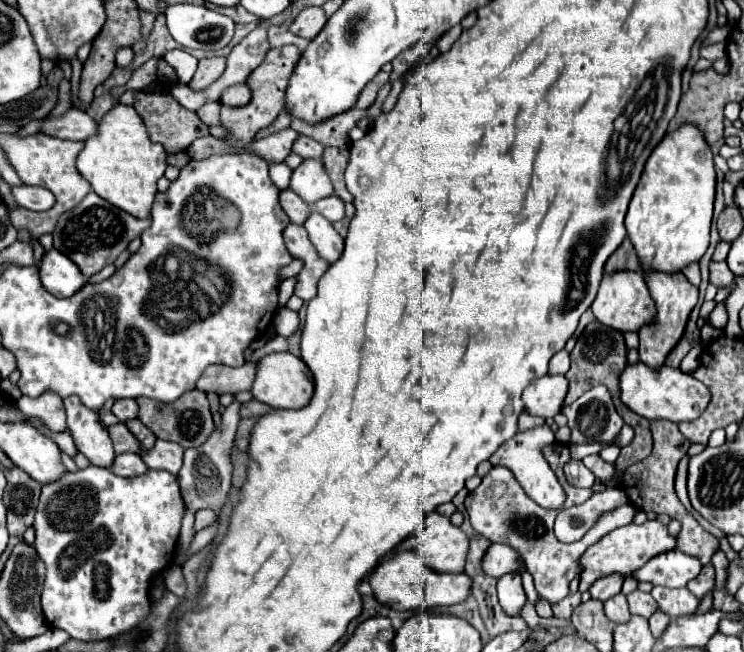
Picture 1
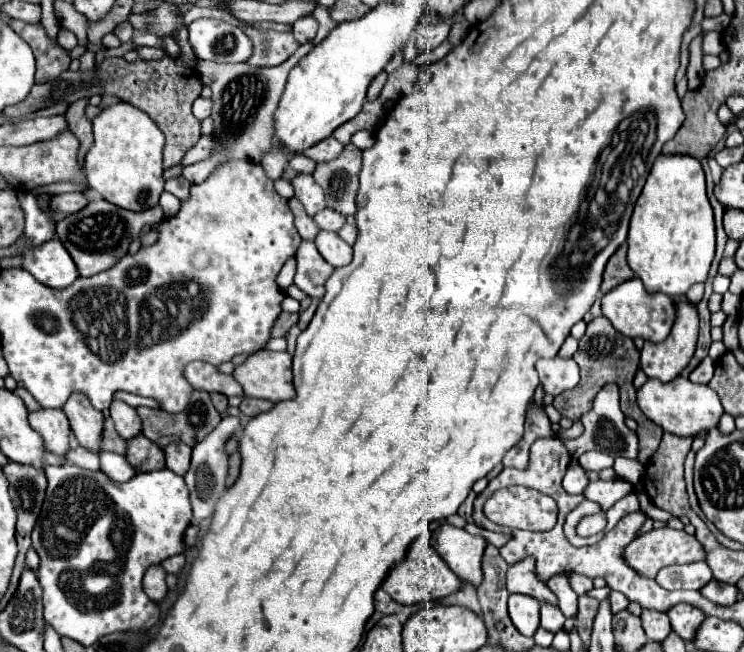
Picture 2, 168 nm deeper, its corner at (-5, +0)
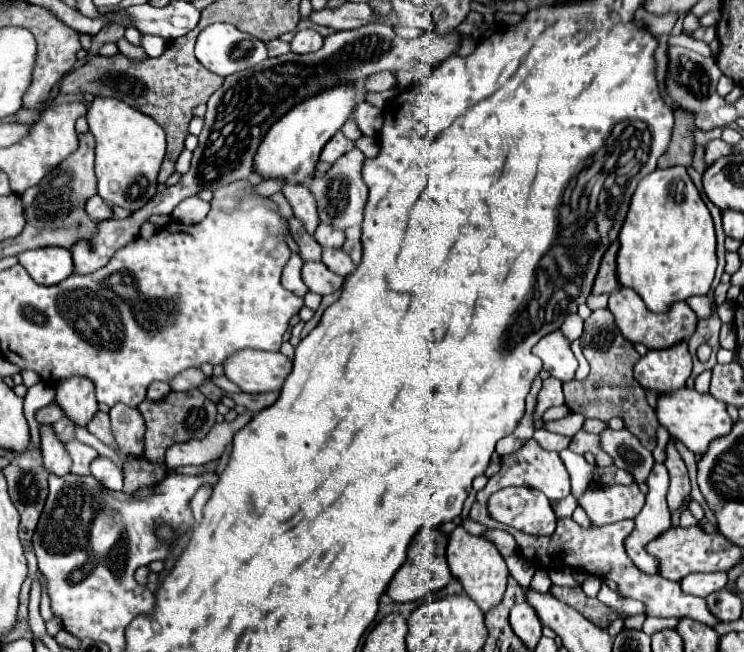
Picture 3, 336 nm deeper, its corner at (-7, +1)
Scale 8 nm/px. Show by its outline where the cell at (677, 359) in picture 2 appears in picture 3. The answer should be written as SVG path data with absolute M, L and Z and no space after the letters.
M679 342L673 348L649 350L633 368L635 380L641 388L655 394L667 394L685 386L691 374L691 356L687 342Z

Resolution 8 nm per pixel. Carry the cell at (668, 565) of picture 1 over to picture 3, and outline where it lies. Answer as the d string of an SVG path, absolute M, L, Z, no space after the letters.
M709 572L709 574L689 574L681 582L681 590L691 596L709 596L711 592L723 590L727 586L727 574L725 572Z

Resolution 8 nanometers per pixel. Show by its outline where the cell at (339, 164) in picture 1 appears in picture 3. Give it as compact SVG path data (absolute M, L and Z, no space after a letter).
M353 148L351 152L343 154L323 178L313 178L313 182L309 184L309 190L317 200L321 222L331 224L339 230L347 230L349 226L359 226L363 222L363 208L367 202L367 186L361 176L363 162L365 162L363 152Z

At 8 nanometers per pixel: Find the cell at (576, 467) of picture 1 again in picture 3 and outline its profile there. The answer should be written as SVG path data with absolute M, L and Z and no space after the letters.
M569 494L567 498L561 500L551 500L551 506L557 514L557 518L569 518L573 514L573 510L577 508L577 500L573 498L573 494Z

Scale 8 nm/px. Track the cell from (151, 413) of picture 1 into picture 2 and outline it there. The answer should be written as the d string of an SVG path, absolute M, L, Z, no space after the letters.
M197 391L197 397L191 399L191 403L187 405L187 409L183 409L181 413L167 413L163 409L149 409L149 407L137 407L137 413L143 421L143 435L151 441L155 441L159 447L165 447L169 443L177 443L183 441L189 447L197 445L199 441L203 441L203 437L207 437L221 421L221 415L215 411L209 393Z

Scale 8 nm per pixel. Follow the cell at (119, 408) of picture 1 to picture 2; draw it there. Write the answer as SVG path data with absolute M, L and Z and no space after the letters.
M123 401L111 403L111 419L115 421L115 429L123 439L131 439L141 433L141 421L139 421L135 407Z

